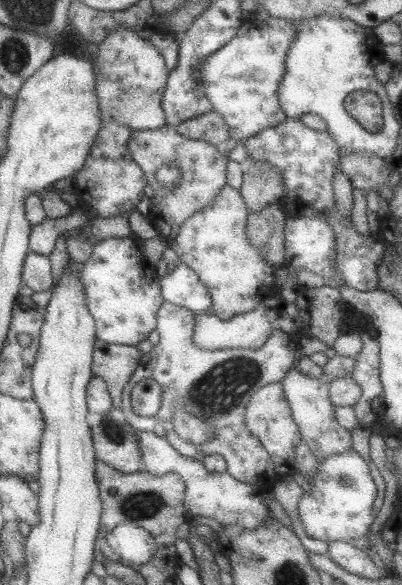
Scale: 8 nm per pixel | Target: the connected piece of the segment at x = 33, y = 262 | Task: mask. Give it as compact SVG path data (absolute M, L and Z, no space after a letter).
M29 251L22 264L20 274L22 284L28 286L31 292L43 292L54 284L51 278L47 256Z

